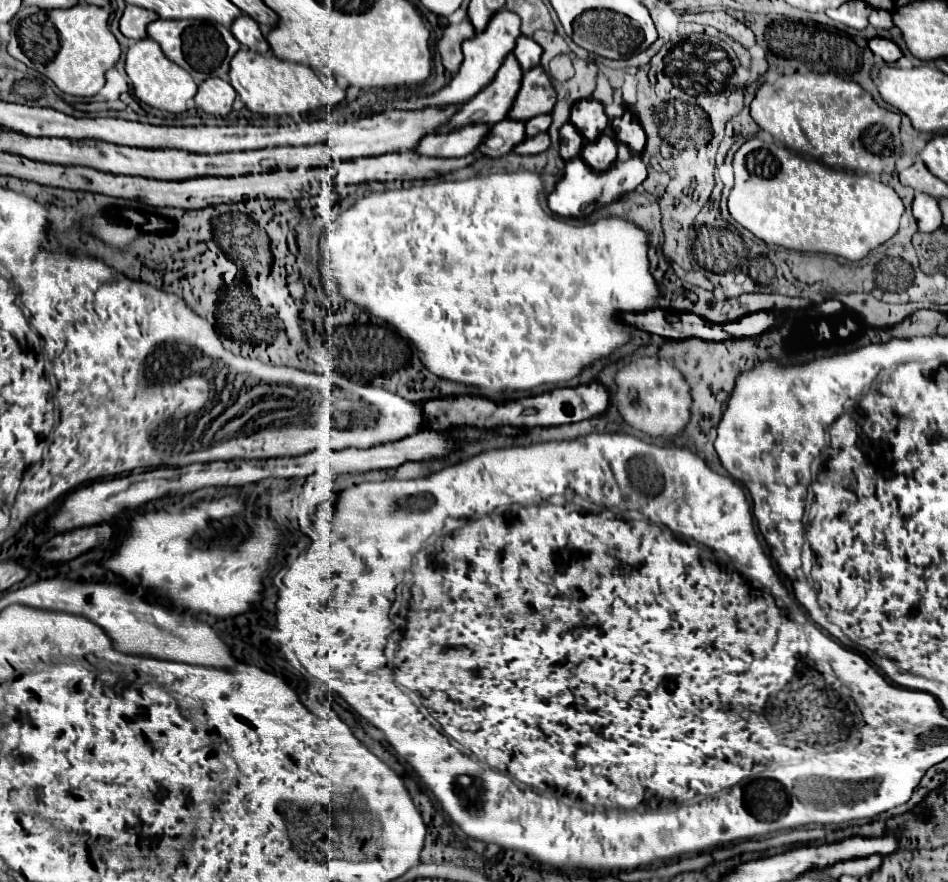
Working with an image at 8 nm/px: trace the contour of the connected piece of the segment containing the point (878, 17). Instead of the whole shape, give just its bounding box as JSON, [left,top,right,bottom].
[868,9,894,29]

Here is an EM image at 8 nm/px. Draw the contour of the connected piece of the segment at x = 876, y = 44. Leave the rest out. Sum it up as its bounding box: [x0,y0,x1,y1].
[868,37,902,63]

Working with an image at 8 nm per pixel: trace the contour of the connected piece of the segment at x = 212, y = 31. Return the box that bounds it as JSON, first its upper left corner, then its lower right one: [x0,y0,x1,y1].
[148,19,240,83]

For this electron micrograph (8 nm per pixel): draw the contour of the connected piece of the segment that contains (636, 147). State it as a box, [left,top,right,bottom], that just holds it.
[612,109,646,153]

